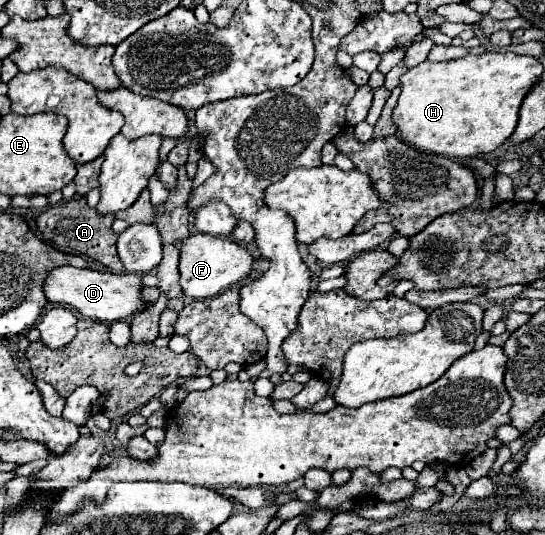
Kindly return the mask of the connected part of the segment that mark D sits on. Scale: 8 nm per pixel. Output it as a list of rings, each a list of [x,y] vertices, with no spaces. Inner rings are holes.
[[[60,266],[48,272],[44,280],[44,296],[52,304],[68,304],[78,310],[84,318],[112,324],[116,320],[126,320],[138,310],[146,308],[146,302],[140,300],[140,276],[138,274],[112,274],[112,272],[96,272],[88,268]]]

